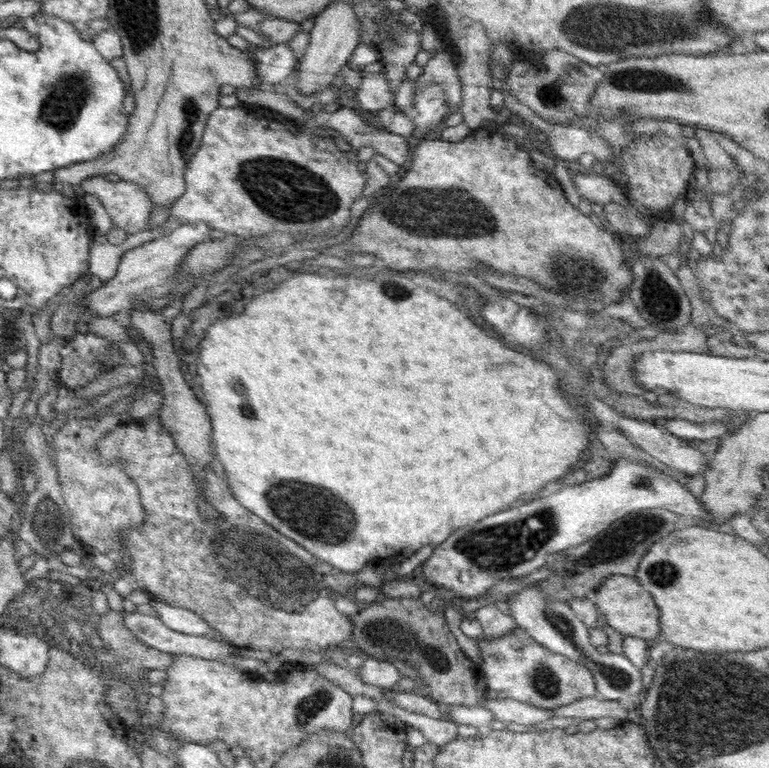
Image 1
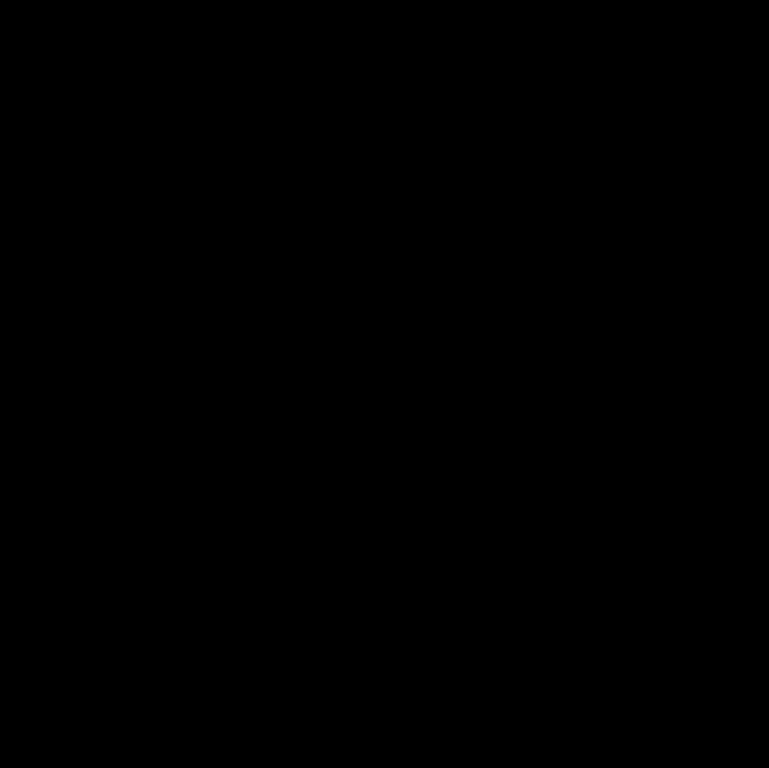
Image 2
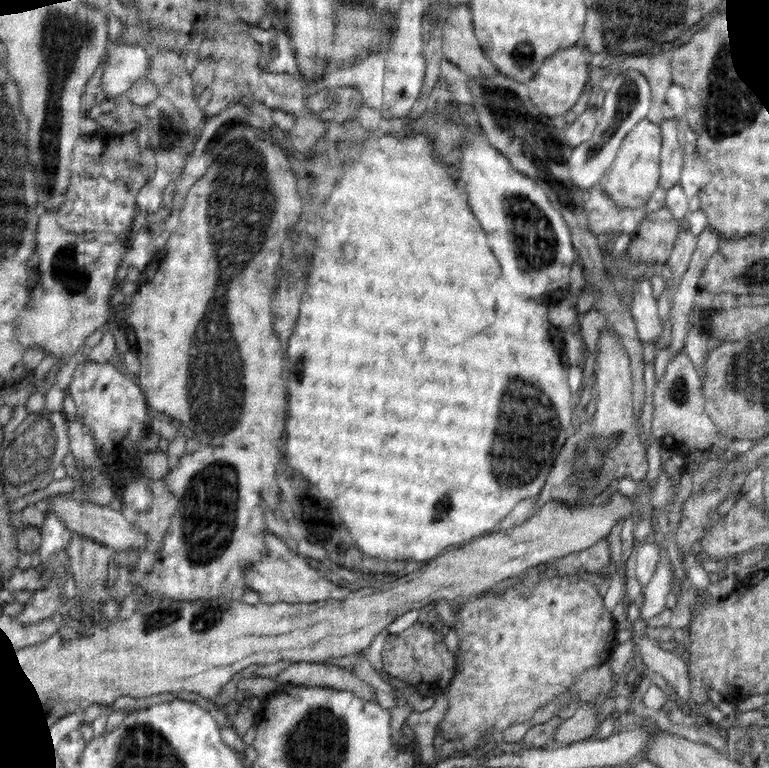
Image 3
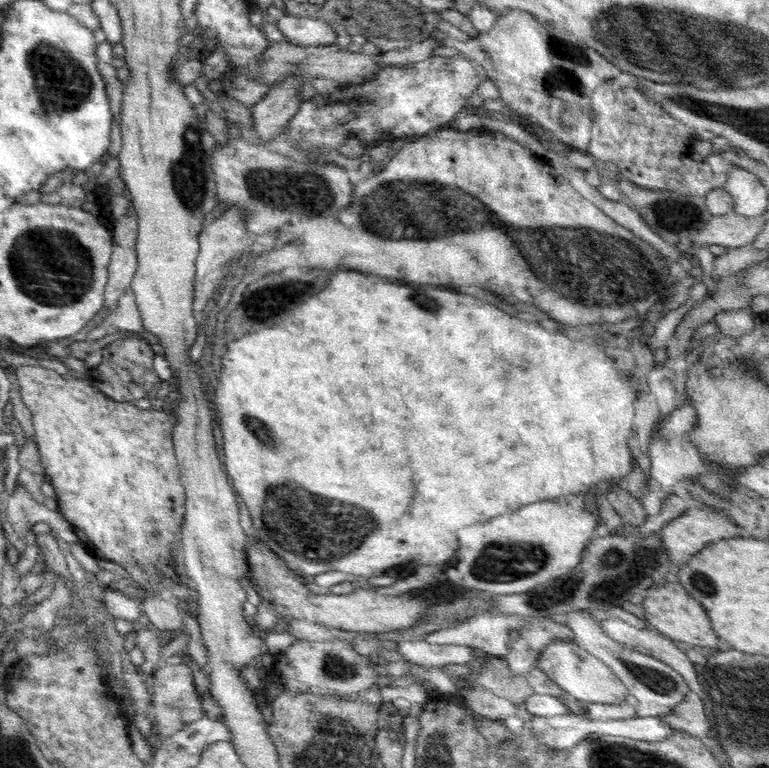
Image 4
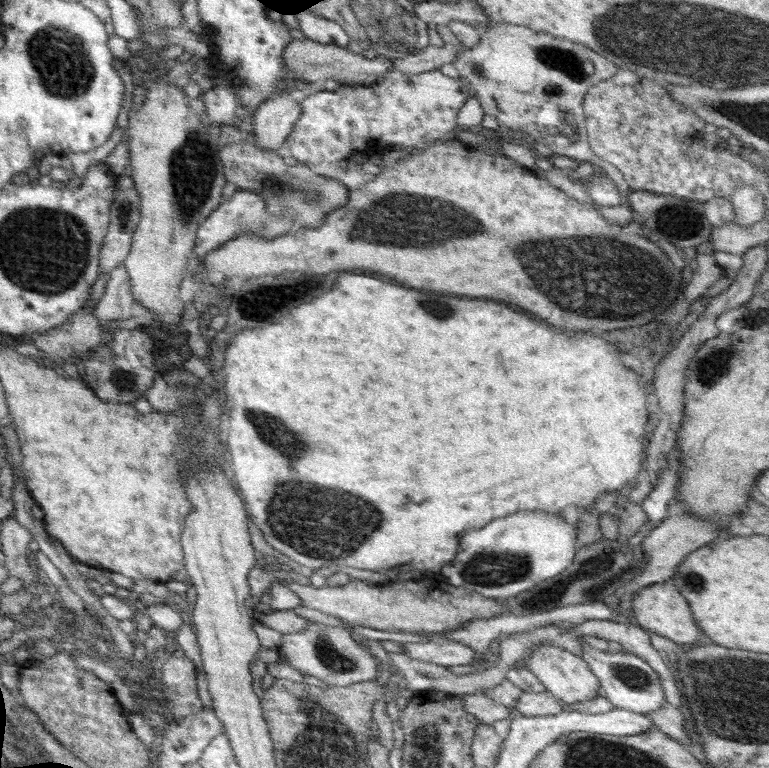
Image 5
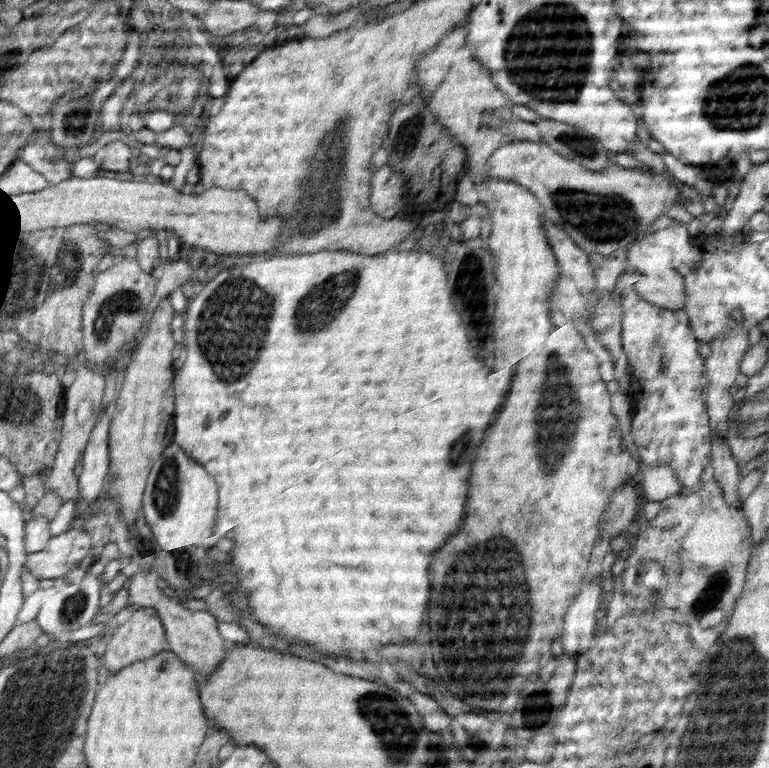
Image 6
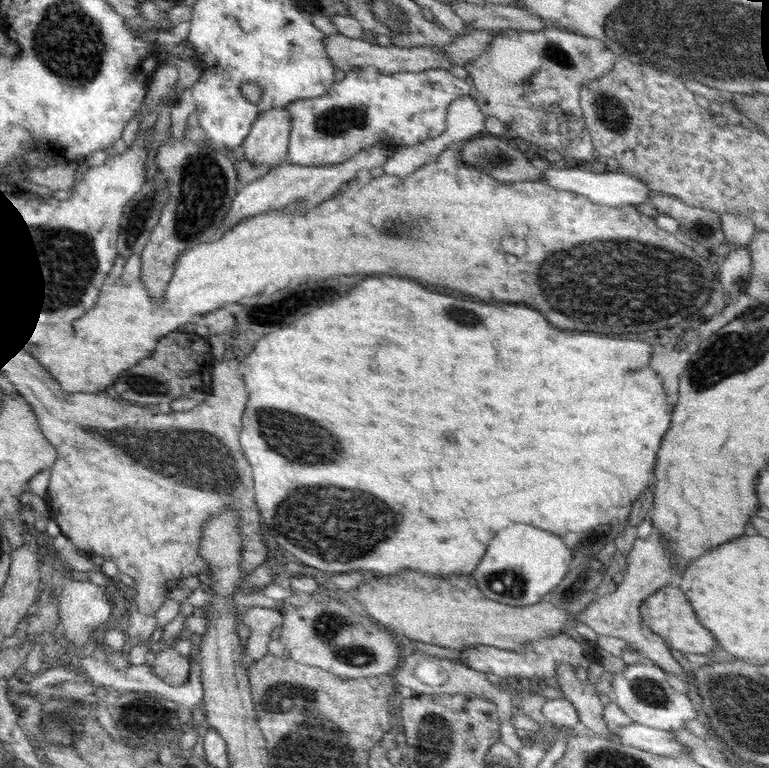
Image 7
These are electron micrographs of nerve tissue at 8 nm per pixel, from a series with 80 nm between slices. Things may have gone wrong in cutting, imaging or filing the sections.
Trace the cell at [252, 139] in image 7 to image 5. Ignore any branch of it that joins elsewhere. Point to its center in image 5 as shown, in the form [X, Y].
[275, 118]

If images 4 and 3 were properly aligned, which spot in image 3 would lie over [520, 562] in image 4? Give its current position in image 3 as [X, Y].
[539, 227]

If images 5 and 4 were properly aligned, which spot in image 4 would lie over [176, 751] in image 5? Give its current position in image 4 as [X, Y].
[173, 755]

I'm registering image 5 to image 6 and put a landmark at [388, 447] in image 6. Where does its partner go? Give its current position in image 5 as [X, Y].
[456, 376]

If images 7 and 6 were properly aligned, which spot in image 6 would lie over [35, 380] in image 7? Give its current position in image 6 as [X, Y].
[427, 23]

